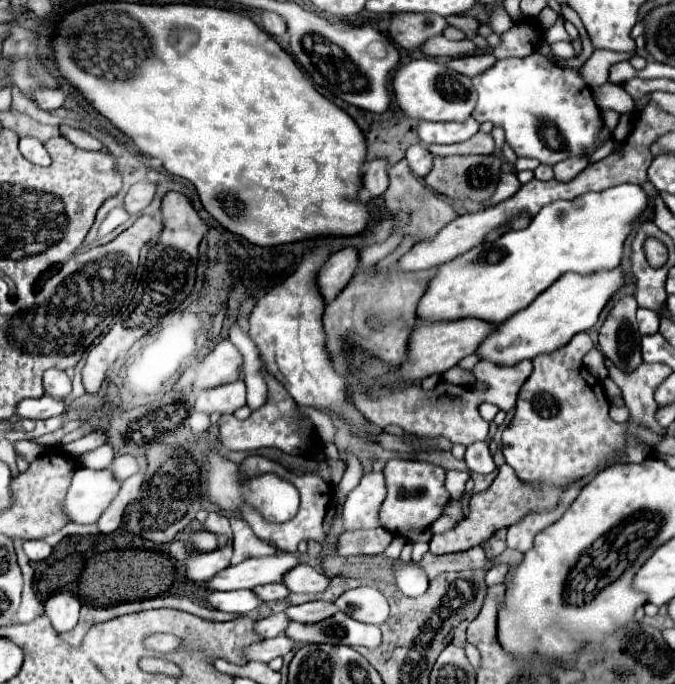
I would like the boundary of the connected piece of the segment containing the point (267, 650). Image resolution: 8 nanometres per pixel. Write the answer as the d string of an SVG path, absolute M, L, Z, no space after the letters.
M276 636L276 638L268 638L262 642L256 642L248 648L244 648L244 660L246 662L270 662L278 656L288 654L294 648L294 642L286 636Z

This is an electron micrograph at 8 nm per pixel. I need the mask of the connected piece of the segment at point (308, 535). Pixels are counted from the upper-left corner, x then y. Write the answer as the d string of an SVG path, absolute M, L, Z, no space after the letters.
M306 472L302 476L296 476L296 478L288 478L288 482L292 482L298 492L300 492L300 510L298 514L290 520L290 522L284 522L284 524L270 524L266 522L258 512L248 512L248 508L244 510L244 518L248 516L250 518L250 526L254 532L258 532L258 536L270 544L274 544L278 550L284 550L284 552L292 552L296 550L301 542L314 542L320 543L322 546L327 546L326 535L323 533L323 520L326 512L331 506L333 500L333 490L330 489L330 484L324 482L320 476L316 476L314 472Z

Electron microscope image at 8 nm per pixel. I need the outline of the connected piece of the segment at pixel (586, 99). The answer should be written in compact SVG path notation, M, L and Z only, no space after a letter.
M530 54L526 58L498 60L492 68L474 76L472 84L478 92L478 104L472 112L472 116L480 124L490 120L494 126L502 126L506 132L506 142L512 146L512 150L518 156L538 158L542 164L552 166L566 158L590 156L590 154L594 154L596 148L600 148L604 142L608 142L612 138L612 132L606 128L606 124L600 116L600 108L596 106L596 102L592 98L592 90L580 78L578 70L562 68L540 54Z

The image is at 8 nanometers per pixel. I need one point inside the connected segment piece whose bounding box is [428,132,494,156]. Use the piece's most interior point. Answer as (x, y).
(480, 143)

